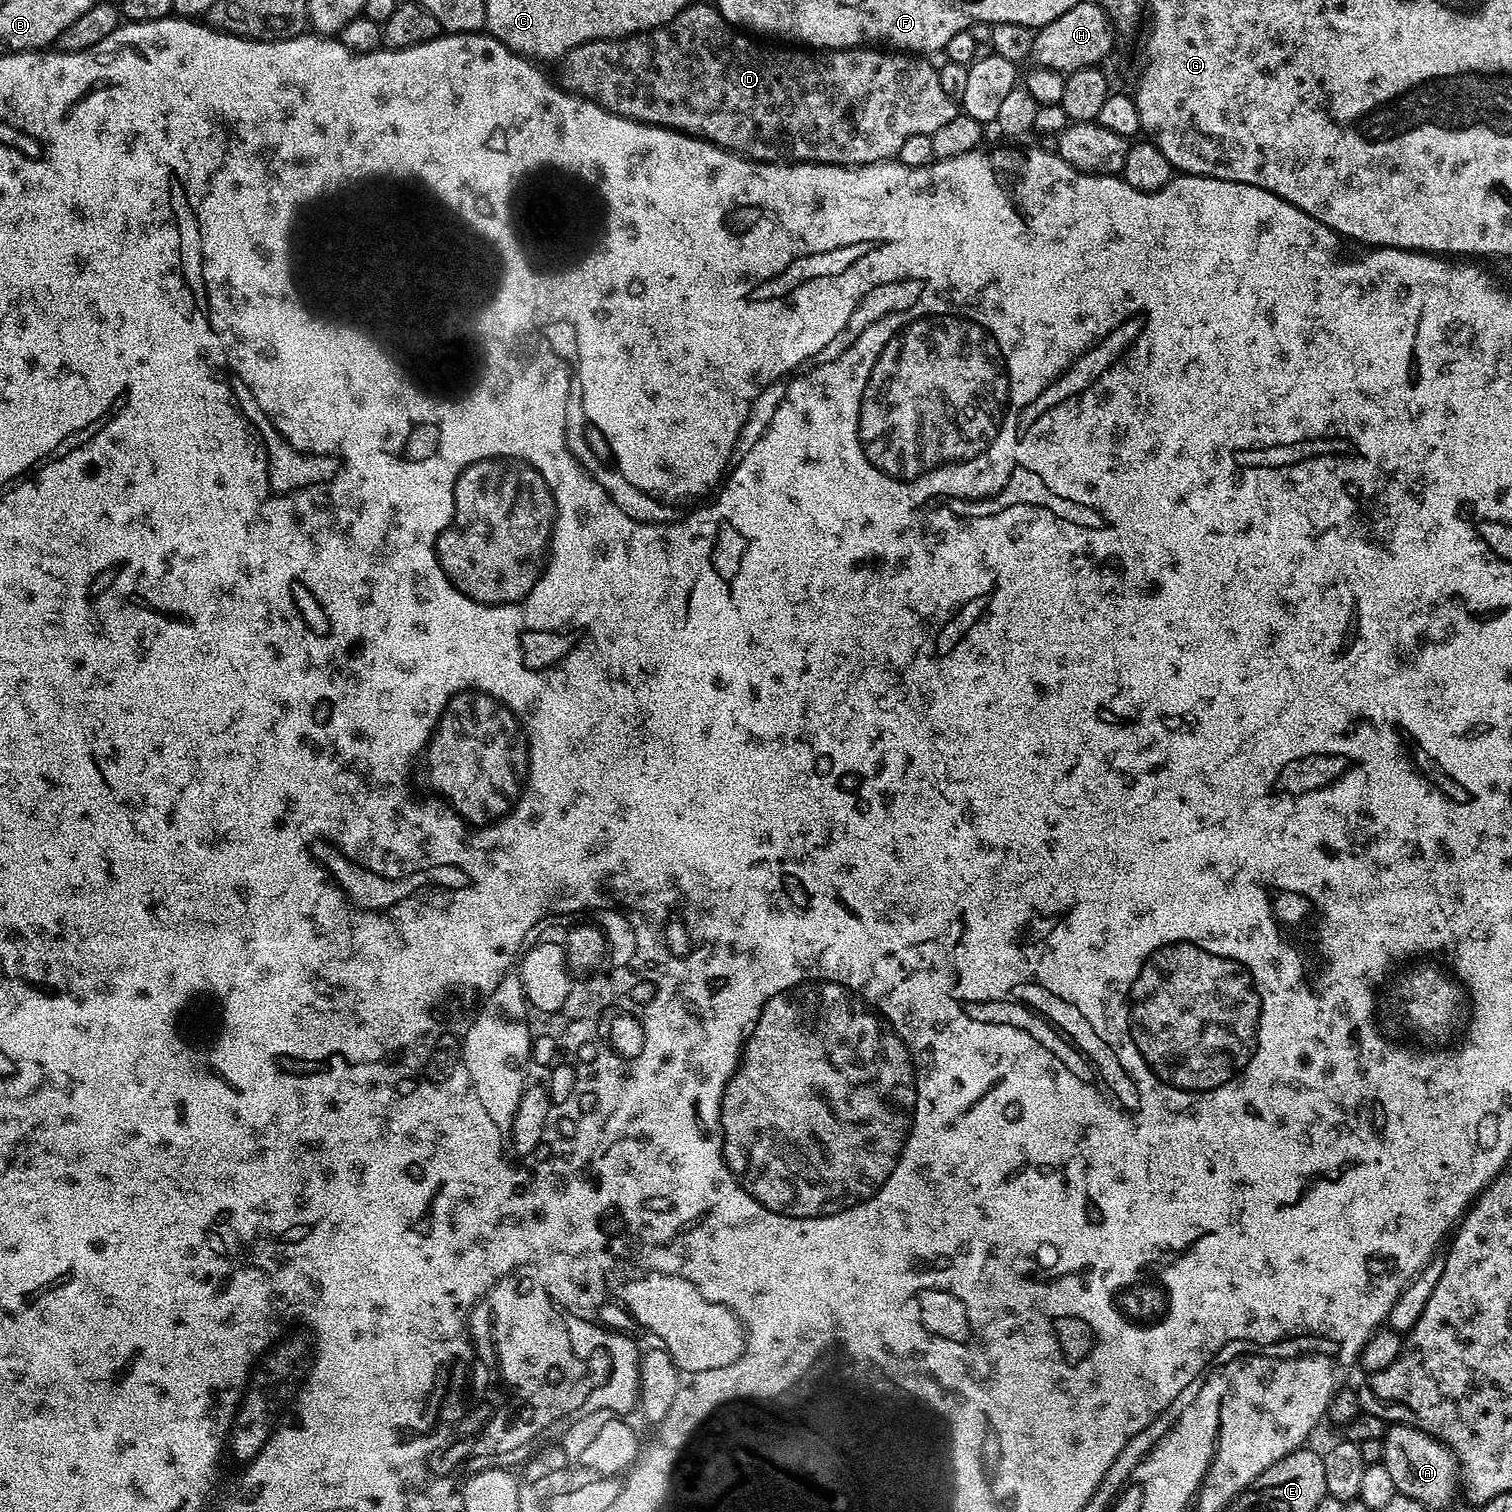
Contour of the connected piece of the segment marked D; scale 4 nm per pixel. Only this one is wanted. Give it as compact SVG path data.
M693 2L688 8L683 8L681 12L668 24L664 24L660 28L654 28L651 32L638 32L634 36L621 36L618 40L591 40L582 46L578 46L574 50L570 50L566 55L561 56L558 61L560 67L560 76L558 75L558 83L560 87L567 92L577 96L585 96L586 99L592 100L598 106L602 106L606 110L610 110L619 116L625 116L631 120L637 120L643 124L653 124L654 126L662 126L663 128L673 128L676 132L684 132L687 136L697 136L699 140L709 140L712 144L717 144L720 148L727 148L730 152L739 152L742 156L747 156L749 160L761 160L764 164L847 164L855 166L858 164L877 164L883 160L890 160L899 157L902 145L906 143L906 138L910 138L914 134L926 134L932 136L942 126L946 126L946 122L950 122L950 118L958 115L958 104L950 98L950 94L946 94L946 90L942 90L942 82L938 82L938 72L930 66L927 58L921 58L916 54L905 54L900 50L881 50L876 46L861 46L859 48L833 48L831 50L797 50L792 46L780 46L784 48L763 48L760 44L755 44L751 35L745 34L743 31L737 30L732 25L726 23L722 18L722 14L711 3L700 4Z

